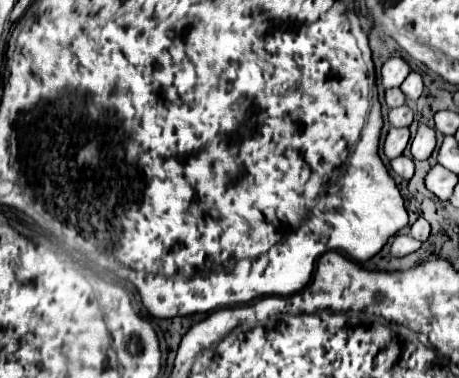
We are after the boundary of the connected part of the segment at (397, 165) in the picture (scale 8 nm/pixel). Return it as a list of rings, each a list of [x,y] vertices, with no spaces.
[[[405,155],[393,159],[393,161],[391,161],[391,167],[393,167],[393,171],[395,171],[397,175],[401,175],[401,177],[407,179],[407,181],[413,177],[413,171],[415,171],[413,159],[411,159],[411,157],[405,157]]]

